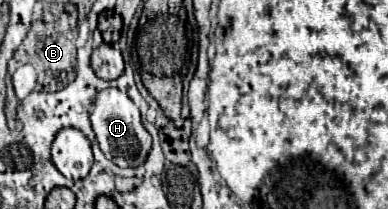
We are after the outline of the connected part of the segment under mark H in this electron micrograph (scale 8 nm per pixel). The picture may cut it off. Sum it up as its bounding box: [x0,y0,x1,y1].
[90,87,152,169]

